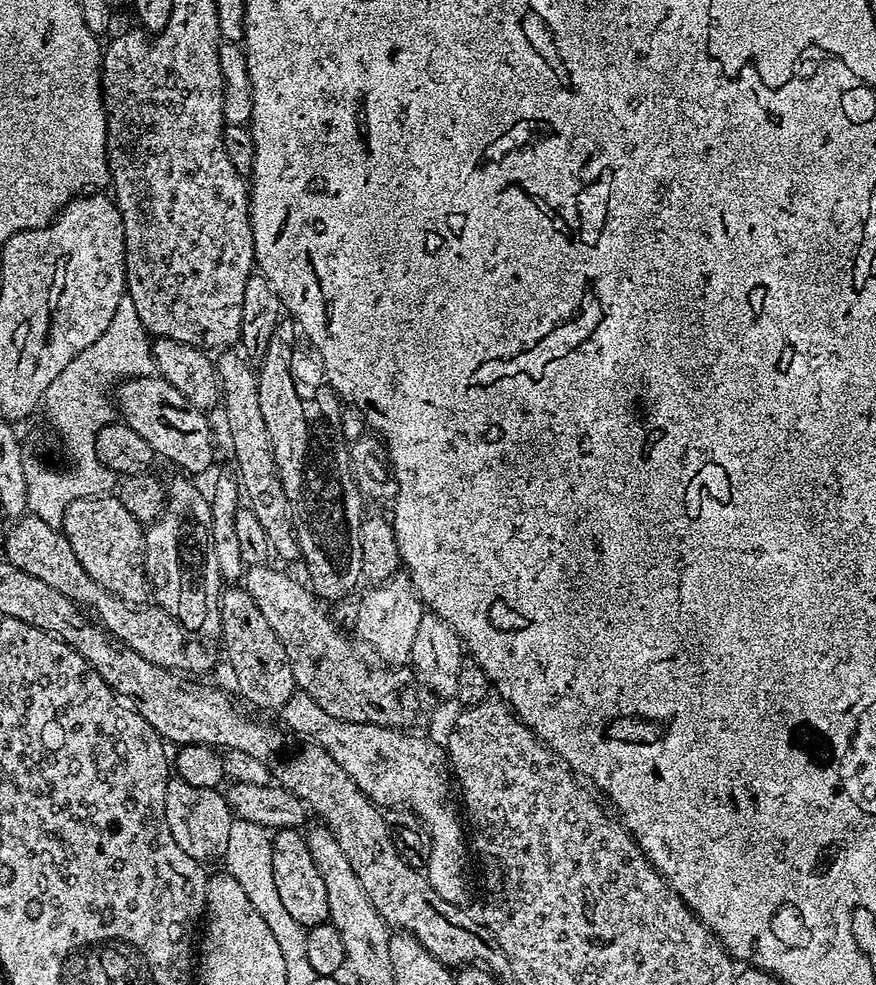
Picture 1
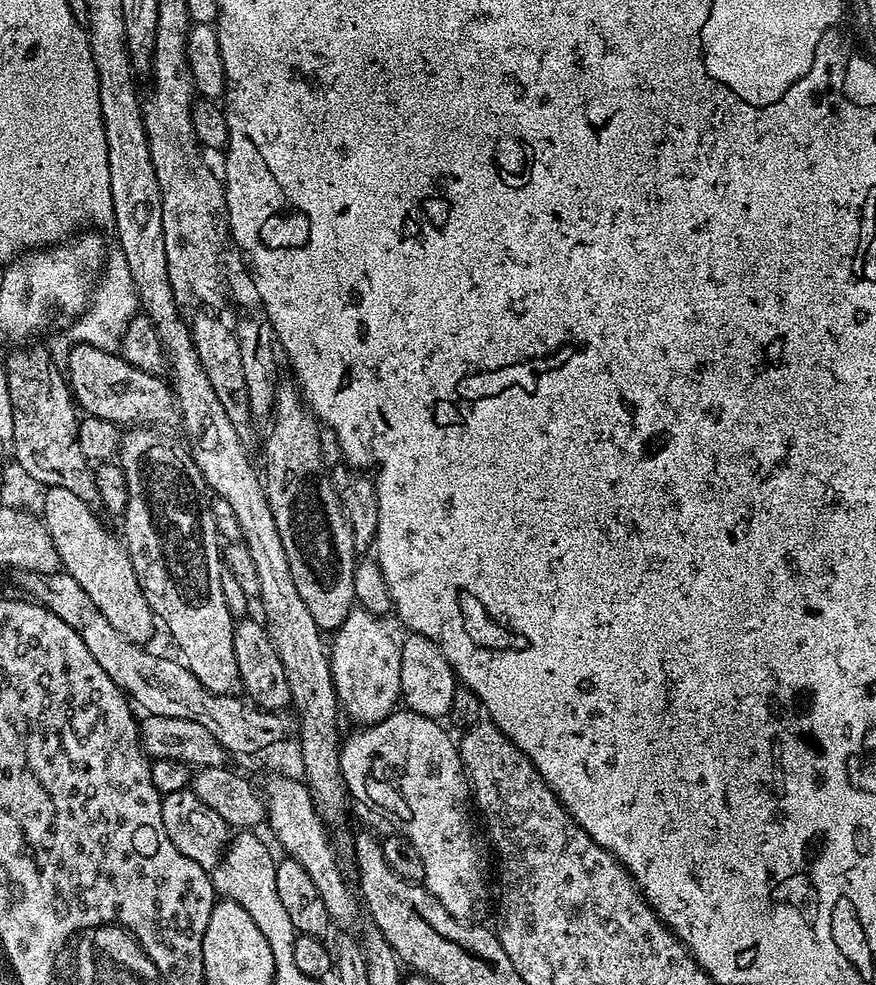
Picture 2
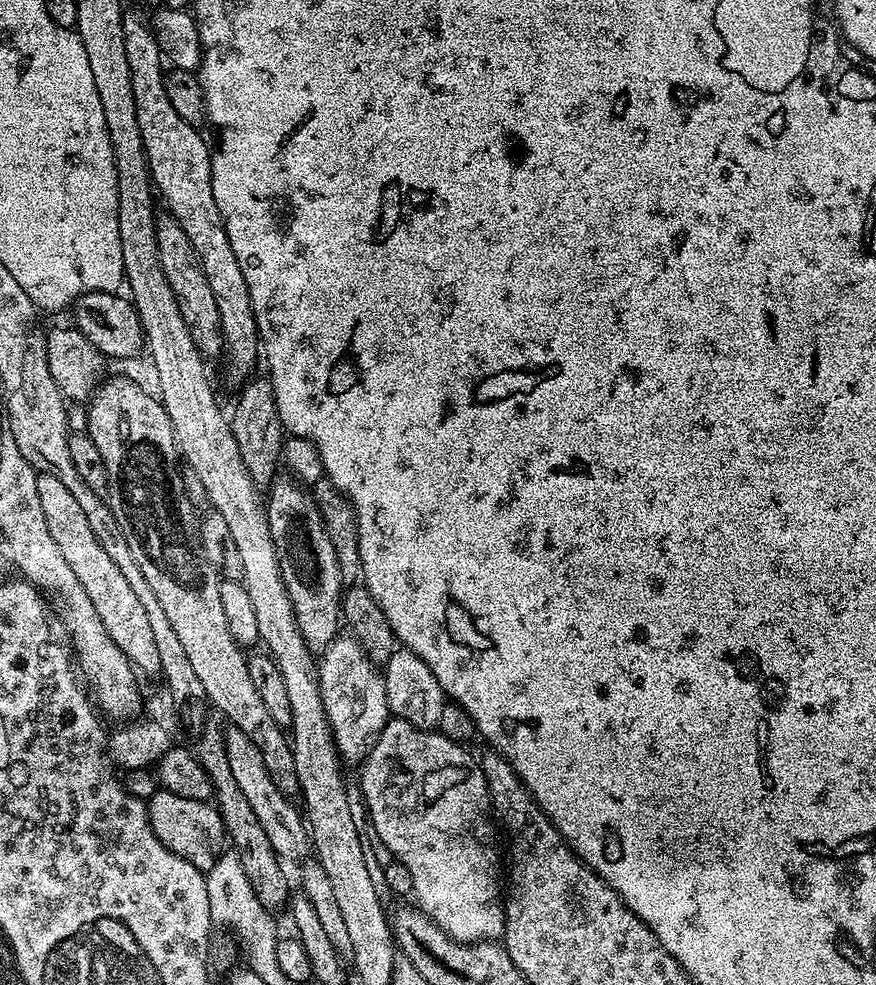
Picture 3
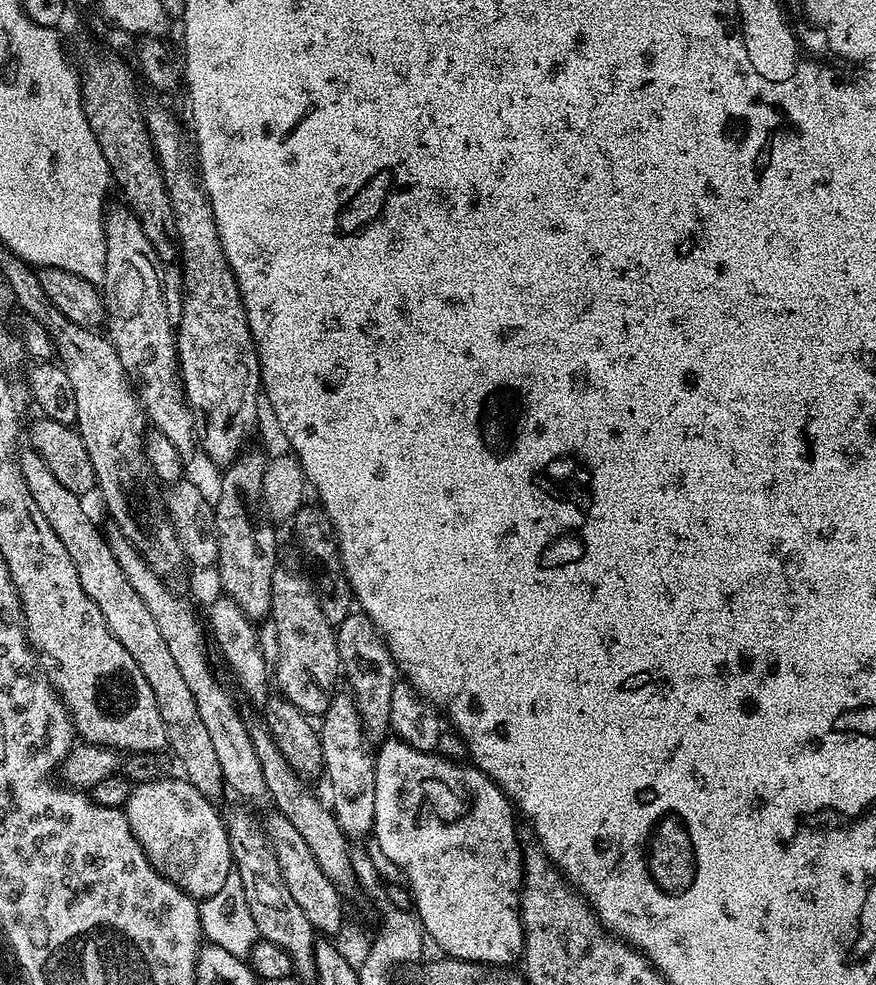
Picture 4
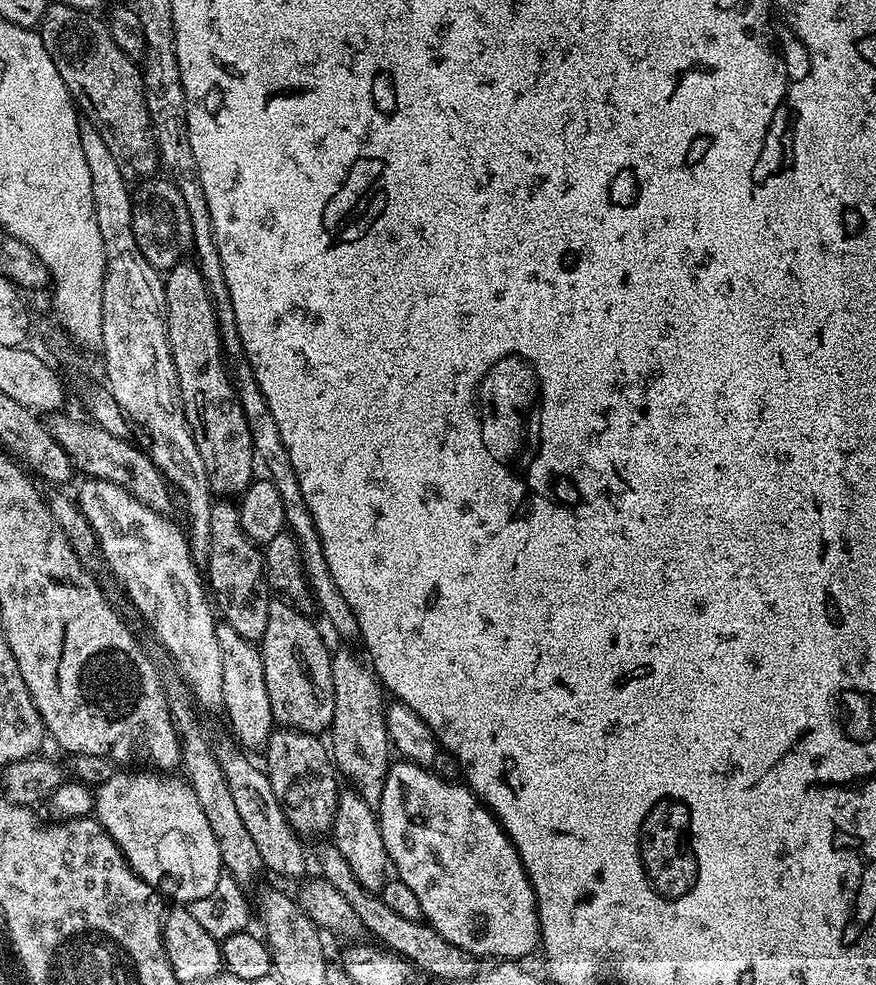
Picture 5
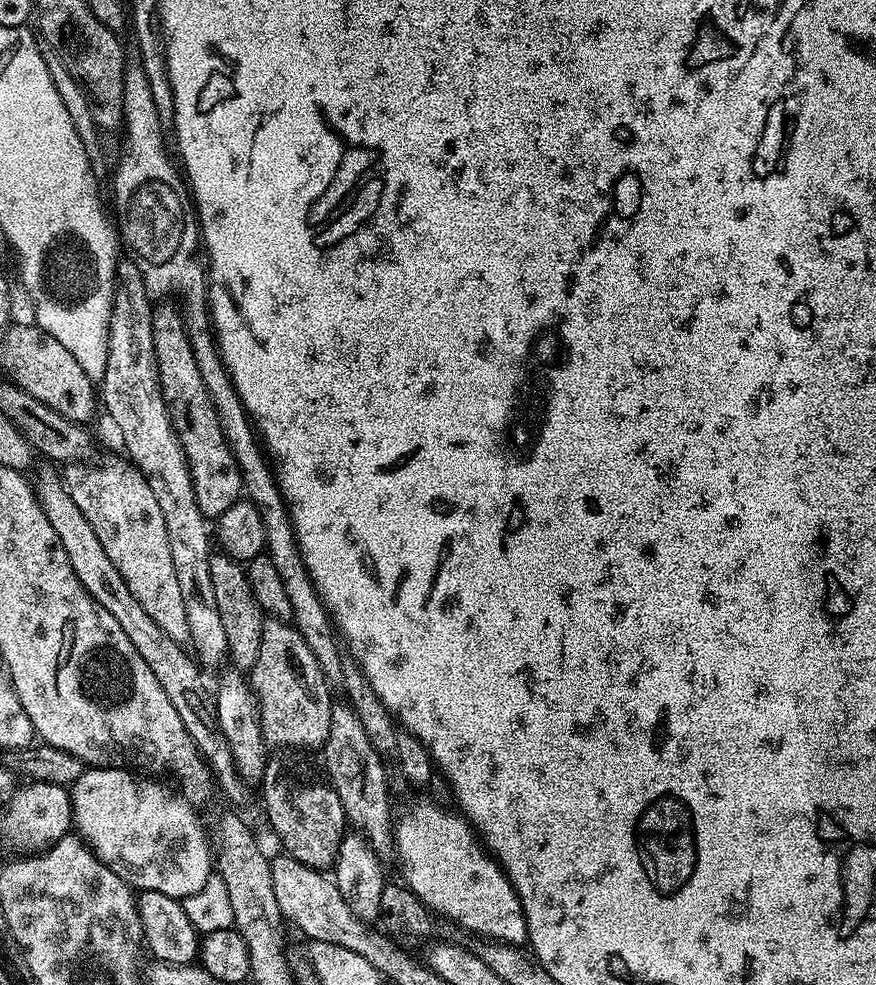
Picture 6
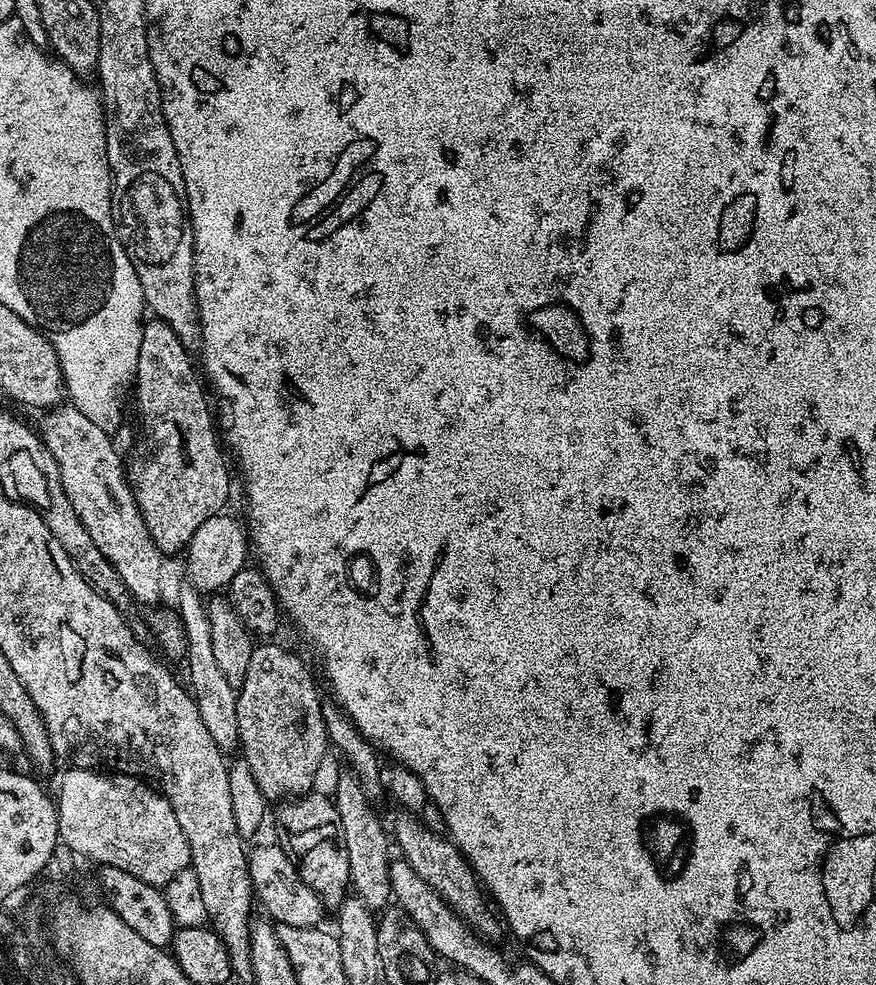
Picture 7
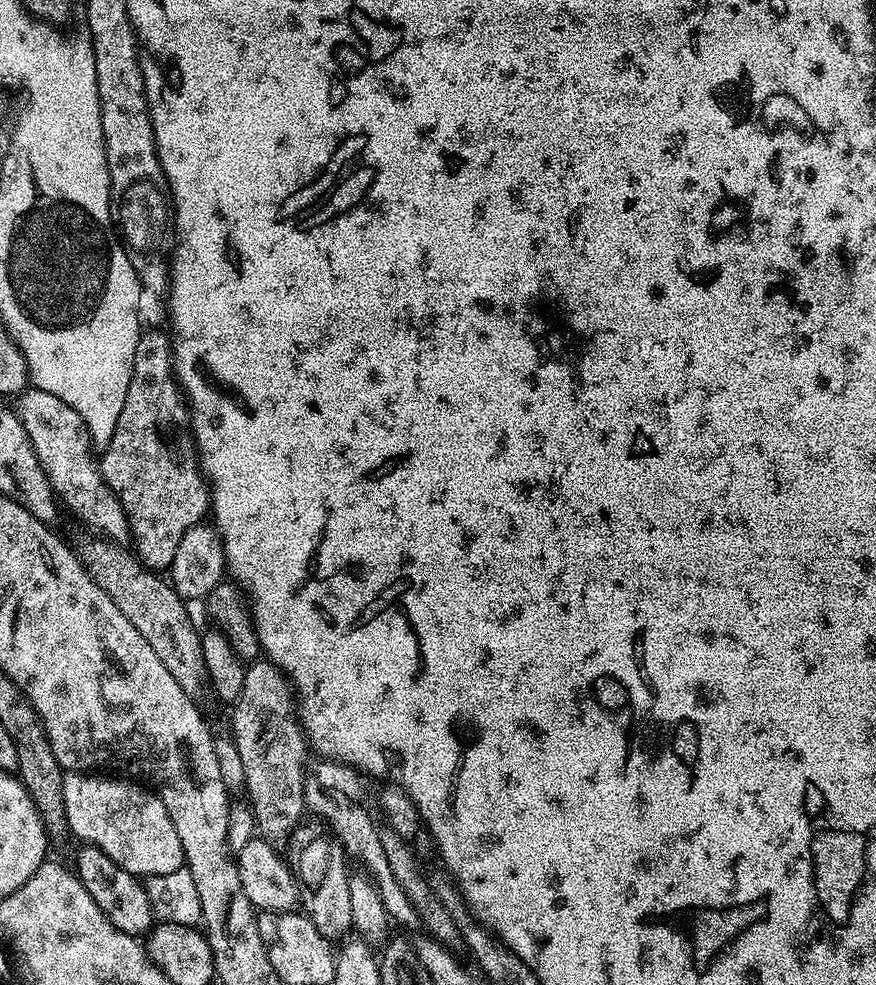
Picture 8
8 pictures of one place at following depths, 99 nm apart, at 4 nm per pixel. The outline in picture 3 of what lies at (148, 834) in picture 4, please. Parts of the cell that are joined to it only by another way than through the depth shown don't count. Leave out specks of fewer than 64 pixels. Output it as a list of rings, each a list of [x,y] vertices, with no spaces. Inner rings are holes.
[[[157,790],[147,801],[146,807],[154,834],[171,852],[186,858],[186,862],[205,874],[216,865],[226,844],[226,833],[219,811],[211,803]]]

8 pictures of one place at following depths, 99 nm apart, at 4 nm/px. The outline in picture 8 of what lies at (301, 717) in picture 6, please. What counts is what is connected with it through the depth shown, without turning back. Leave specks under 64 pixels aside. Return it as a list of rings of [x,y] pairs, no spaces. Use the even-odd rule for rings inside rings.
[[[267,658],[251,661],[244,672],[242,692],[230,708],[230,739],[238,746],[242,770],[246,770],[244,792],[255,820],[255,831],[269,844],[281,846],[306,816],[304,759],[310,756],[310,745],[300,727],[298,705],[288,677]]]

